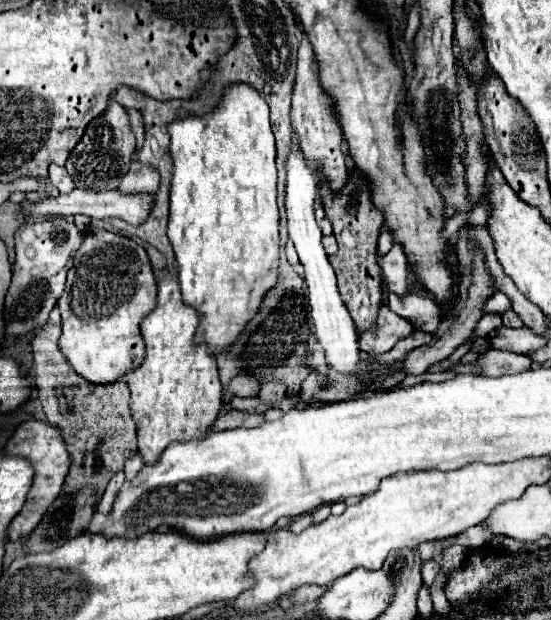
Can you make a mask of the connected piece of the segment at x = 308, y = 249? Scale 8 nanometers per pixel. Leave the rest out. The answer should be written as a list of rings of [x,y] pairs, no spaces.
[[[293,134],[289,154],[285,160],[287,168],[287,196],[285,196],[285,210],[287,210],[287,228],[289,228],[289,238],[295,244],[295,250],[299,254],[299,260],[305,268],[305,284],[307,284],[307,302],[311,308],[311,322],[313,322],[313,336],[317,344],[325,352],[325,360],[329,368],[337,370],[339,374],[355,374],[359,370],[359,336],[353,324],[353,318],[349,316],[349,310],[345,302],[339,296],[337,290],[337,280],[335,272],[327,260],[327,254],[321,244],[321,230],[315,222],[313,206],[315,206],[315,196],[317,196],[317,176],[305,162],[305,156],[297,144],[297,136]]]

